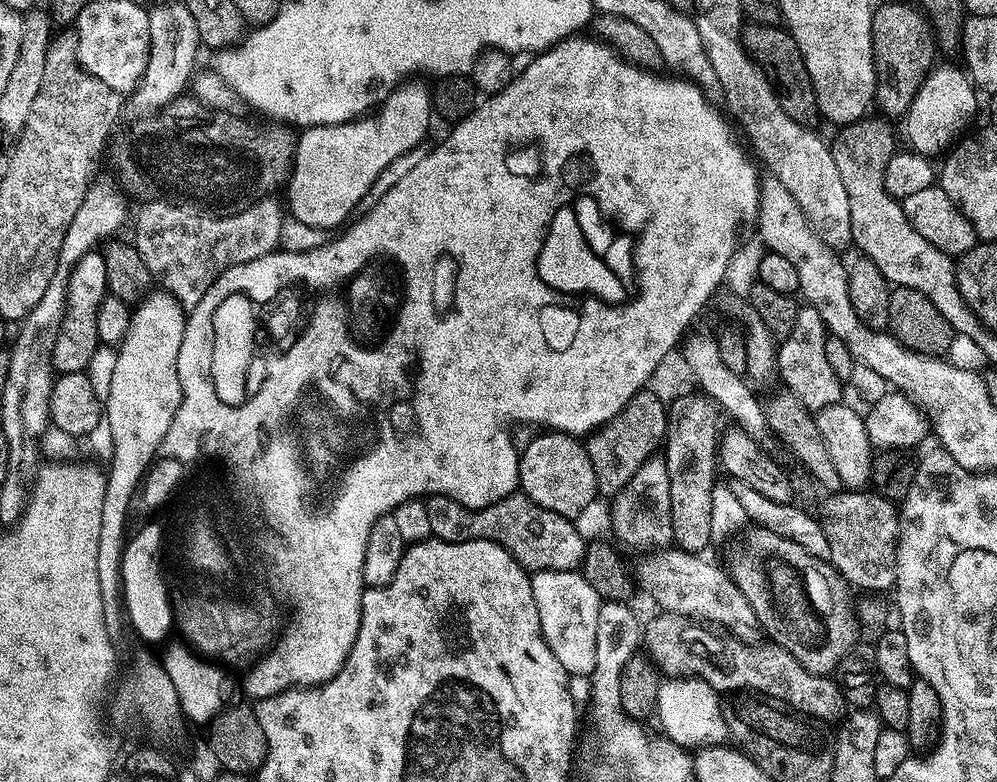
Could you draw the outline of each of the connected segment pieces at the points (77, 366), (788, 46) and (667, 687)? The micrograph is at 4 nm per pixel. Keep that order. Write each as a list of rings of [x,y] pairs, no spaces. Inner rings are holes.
[[[103,251],[87,252],[78,262],[71,274],[68,287],[68,310],[64,315],[62,330],[55,343],[52,355],[53,367],[57,373],[82,372],[87,369],[90,358],[94,358],[96,348],[101,347],[98,338],[98,310],[104,304],[104,297],[109,295],[106,282],[106,262]]]
[[[749,23],[743,29],[742,39],[744,47],[751,53],[752,59],[768,75],[768,80],[775,88],[786,114],[790,114],[790,118],[794,118],[794,122],[798,122],[807,128],[815,129],[817,127],[816,123],[821,123],[822,120],[818,94],[815,92],[810,71],[806,68],[802,51],[798,48],[798,44],[788,28]]]
[[[670,678],[663,681],[656,707],[656,720],[667,739],[683,748],[713,747],[721,745],[726,738],[723,707],[719,695],[704,680]]]

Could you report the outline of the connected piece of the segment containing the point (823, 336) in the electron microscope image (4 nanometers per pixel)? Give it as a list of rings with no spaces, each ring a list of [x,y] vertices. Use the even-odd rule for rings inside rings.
[[[807,306],[798,307],[798,318],[794,318],[794,330],[790,330],[790,334],[786,339],[779,341],[779,352],[777,354],[778,366],[780,367],[780,380],[782,384],[788,387],[787,391],[797,400],[802,402],[805,408],[815,410],[817,408],[825,408],[831,404],[841,403],[840,388],[842,382],[838,378],[834,378],[834,370],[830,370],[830,361],[826,359],[826,342],[828,341],[828,328],[822,322],[822,314],[818,314],[818,310]]]

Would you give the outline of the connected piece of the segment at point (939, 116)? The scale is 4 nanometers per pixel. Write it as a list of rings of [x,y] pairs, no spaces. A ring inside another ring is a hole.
[[[935,67],[919,88],[904,118],[911,149],[932,158],[953,147],[974,120],[978,108],[976,96],[978,92],[971,77],[961,67]]]

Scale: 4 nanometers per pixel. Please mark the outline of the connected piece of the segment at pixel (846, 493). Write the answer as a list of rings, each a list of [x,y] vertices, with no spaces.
[[[841,490],[837,493],[829,495],[826,499],[826,520],[824,519],[825,532],[827,534],[827,541],[830,542],[830,560],[829,563],[831,567],[834,566],[837,572],[850,584],[856,588],[860,588],[859,591],[862,592],[871,592],[874,594],[880,594],[882,590],[891,591],[896,584],[896,556],[897,550],[899,548],[899,539],[900,539],[900,525],[902,523],[902,518],[897,508],[897,505],[891,501],[882,498],[877,495],[875,492],[869,492],[866,490]]]

